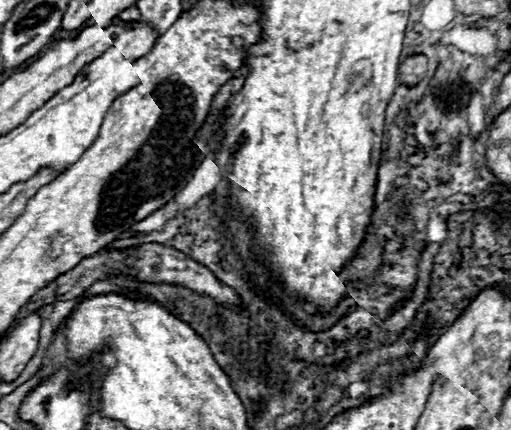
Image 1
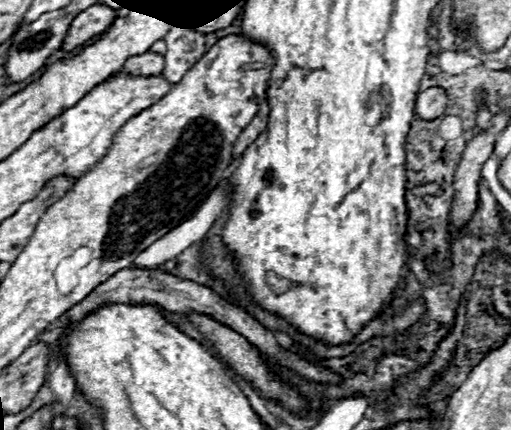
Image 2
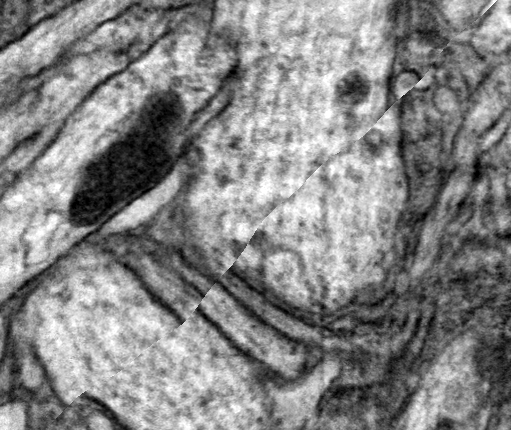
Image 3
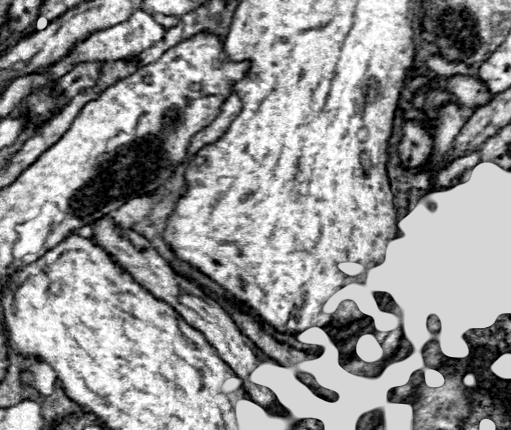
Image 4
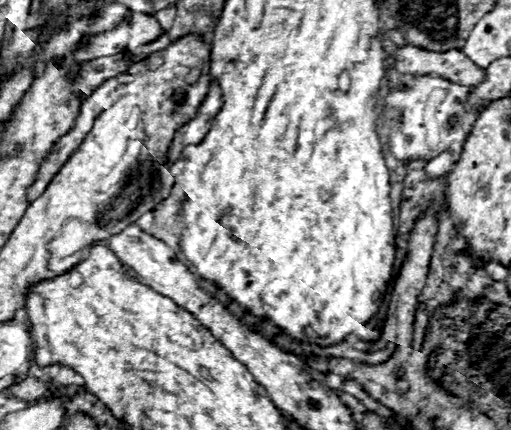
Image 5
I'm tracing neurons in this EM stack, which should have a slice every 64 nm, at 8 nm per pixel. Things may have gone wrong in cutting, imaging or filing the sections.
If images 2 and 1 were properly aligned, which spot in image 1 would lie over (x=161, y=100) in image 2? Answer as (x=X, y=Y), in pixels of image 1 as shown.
(x=137, y=61)

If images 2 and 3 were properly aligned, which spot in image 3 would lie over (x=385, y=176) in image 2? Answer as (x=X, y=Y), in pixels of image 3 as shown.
(x=378, y=141)

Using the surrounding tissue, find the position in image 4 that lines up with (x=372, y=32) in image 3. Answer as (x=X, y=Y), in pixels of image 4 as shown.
(x=397, y=31)

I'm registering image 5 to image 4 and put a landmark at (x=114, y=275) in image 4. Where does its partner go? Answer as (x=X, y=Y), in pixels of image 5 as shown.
(x=142, y=286)

